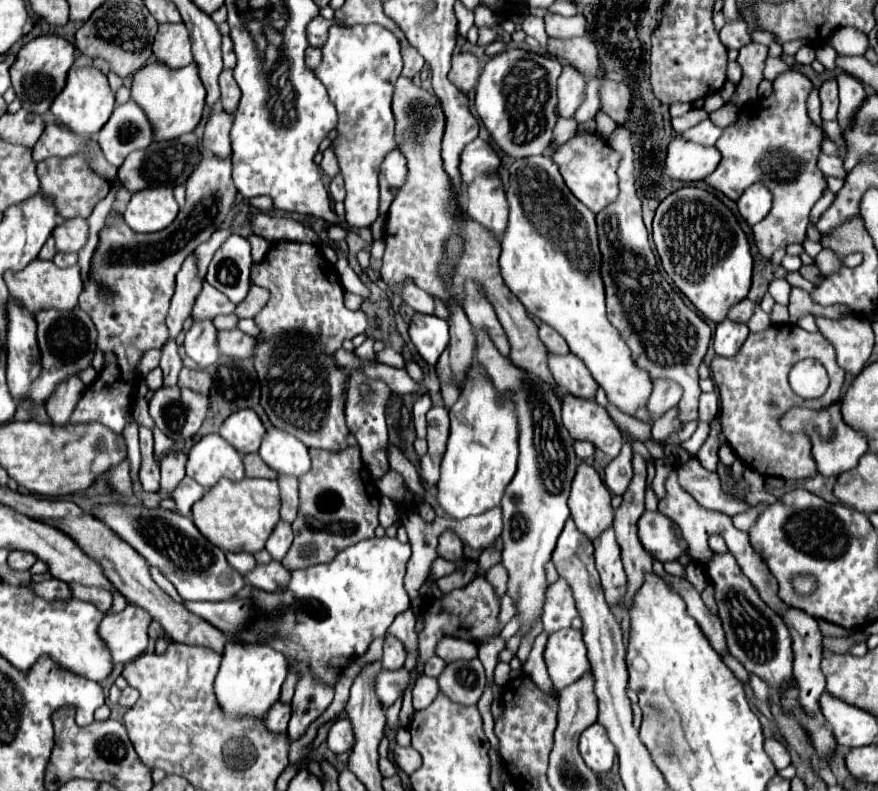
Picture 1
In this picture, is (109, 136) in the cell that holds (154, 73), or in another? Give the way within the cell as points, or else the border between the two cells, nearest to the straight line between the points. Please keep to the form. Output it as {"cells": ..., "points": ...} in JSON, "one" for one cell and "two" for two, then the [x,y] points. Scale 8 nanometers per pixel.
{"cells":"two","points":[[131,99],[134,100],[138,107],[144,110],[149,122],[152,122],[154,141]]}

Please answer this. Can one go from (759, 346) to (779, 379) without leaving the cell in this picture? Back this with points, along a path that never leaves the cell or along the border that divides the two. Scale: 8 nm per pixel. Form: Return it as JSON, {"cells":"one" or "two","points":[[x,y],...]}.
{"cells":"one","points":[[772,360]]}

